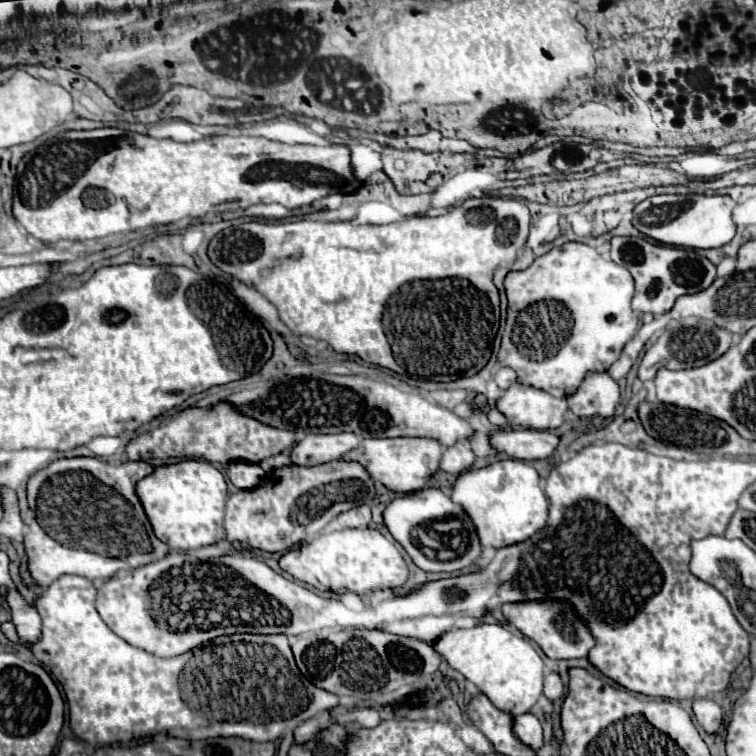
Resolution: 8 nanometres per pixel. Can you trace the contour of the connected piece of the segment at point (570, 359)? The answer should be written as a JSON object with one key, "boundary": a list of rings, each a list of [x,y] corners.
{"boundary":[[[567,242],[555,246],[551,252],[539,256],[529,268],[509,272],[507,282],[507,326],[501,338],[499,364],[517,372],[519,382],[549,392],[555,398],[567,398],[577,392],[581,380],[589,372],[605,372],[619,358],[623,346],[635,336],[639,320],[631,310],[635,292],[633,276],[627,268],[603,258],[595,248],[581,242]]]}

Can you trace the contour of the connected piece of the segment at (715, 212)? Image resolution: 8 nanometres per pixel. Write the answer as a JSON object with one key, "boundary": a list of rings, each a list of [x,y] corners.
{"boundary":[[[657,194],[645,198],[633,208],[633,226],[661,242],[683,248],[721,248],[729,244],[735,236],[735,224],[731,220],[731,210],[735,202],[731,196],[705,196],[705,194]]]}

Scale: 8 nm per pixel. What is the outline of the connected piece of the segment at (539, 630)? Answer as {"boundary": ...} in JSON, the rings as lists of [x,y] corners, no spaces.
{"boundary":[[[537,602],[505,604],[503,616],[509,624],[521,630],[527,638],[535,640],[539,648],[553,660],[585,658],[589,650],[593,648],[593,636],[589,636],[587,626],[581,624],[577,616],[573,616],[573,608],[569,608],[569,604],[537,604]]]}

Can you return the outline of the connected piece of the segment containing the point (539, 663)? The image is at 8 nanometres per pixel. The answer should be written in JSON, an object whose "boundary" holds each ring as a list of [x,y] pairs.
{"boundary":[[[481,624],[471,630],[445,632],[433,648],[437,648],[449,666],[471,680],[499,710],[511,716],[529,712],[543,694],[543,660],[525,638],[515,636],[501,624]]]}

